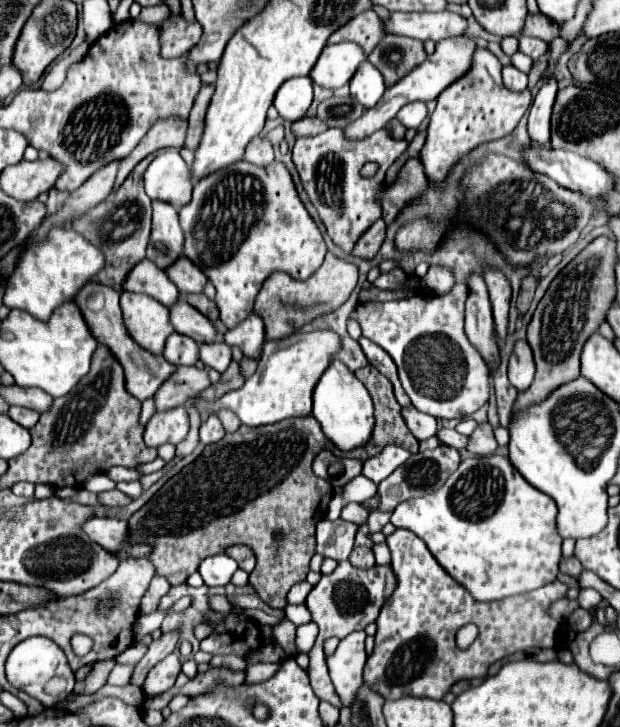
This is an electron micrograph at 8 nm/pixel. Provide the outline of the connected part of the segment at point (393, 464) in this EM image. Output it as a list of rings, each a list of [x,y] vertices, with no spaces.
[[[386,445],[376,457],[370,457],[364,461],[364,475],[368,479],[372,479],[374,483],[380,483],[392,471],[396,471],[400,465],[404,465],[404,461],[408,461],[408,457],[412,457],[412,453],[408,453],[404,447]]]

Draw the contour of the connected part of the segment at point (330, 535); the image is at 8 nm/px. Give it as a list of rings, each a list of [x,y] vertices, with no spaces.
[[[324,519],[316,525],[316,553],[336,561],[346,561],[352,553],[356,533],[358,533],[356,523],[344,519],[336,521]]]

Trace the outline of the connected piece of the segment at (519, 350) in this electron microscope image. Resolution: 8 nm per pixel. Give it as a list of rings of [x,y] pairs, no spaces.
[[[526,339],[516,341],[514,351],[510,355],[510,361],[508,361],[510,383],[518,391],[526,391],[534,379],[534,369],[536,369],[536,363],[534,363],[534,355],[532,355],[528,341]]]

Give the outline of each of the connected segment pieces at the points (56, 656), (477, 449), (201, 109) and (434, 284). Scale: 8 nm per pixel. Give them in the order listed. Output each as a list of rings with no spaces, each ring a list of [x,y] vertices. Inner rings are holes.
[[[30,637],[28,641],[16,645],[6,661],[6,677],[16,689],[26,691],[30,697],[38,699],[46,707],[56,705],[74,689],[74,673],[68,667],[62,649],[46,637]]]
[[[482,423],[478,425],[478,429],[470,435],[468,441],[468,451],[474,455],[494,455],[498,449],[498,443],[494,439],[494,429],[490,427],[490,423]]]
[[[202,85],[200,93],[198,93],[198,97],[194,101],[194,107],[190,111],[190,117],[188,117],[188,137],[186,137],[186,143],[184,143],[190,149],[196,149],[198,143],[200,143],[202,129],[204,129],[204,115],[206,115],[208,103],[212,99],[212,93],[214,93],[214,85]]]
[[[432,265],[422,283],[430,293],[446,293],[456,283],[456,277],[446,265]]]

